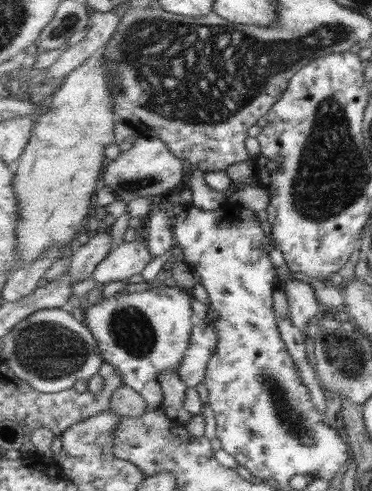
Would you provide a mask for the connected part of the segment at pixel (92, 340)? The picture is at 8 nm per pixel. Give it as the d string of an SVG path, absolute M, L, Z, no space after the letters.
M40 309L19 322L2 342L1 359L21 380L44 394L62 394L73 388L75 382L89 381L97 373L102 373L105 365L99 341L91 330L61 309Z

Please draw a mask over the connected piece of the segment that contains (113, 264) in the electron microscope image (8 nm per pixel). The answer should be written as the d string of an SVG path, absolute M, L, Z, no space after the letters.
M135 240L120 243L109 256L95 268L94 279L101 284L125 280L141 274L153 256L148 246Z

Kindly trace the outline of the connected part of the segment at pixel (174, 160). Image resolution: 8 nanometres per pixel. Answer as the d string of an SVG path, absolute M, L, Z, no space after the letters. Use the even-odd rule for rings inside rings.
M136 136L132 148L122 152L119 158L107 164L103 180L105 185L117 191L119 200L123 202L137 197L158 199L169 190L177 188L181 182L185 182L185 162L169 149L163 139Z

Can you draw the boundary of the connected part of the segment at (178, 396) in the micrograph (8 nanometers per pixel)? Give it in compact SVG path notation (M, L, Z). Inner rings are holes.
M169 368L161 371L159 384L164 392L164 402L160 404L160 410L164 410L169 418L179 424L189 423L193 415L183 408L183 398L189 387L181 380L178 369Z

